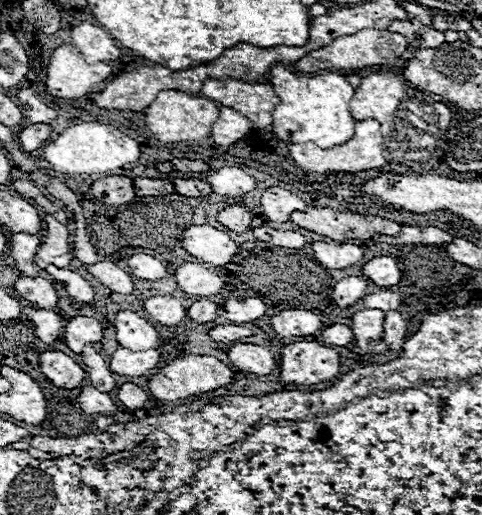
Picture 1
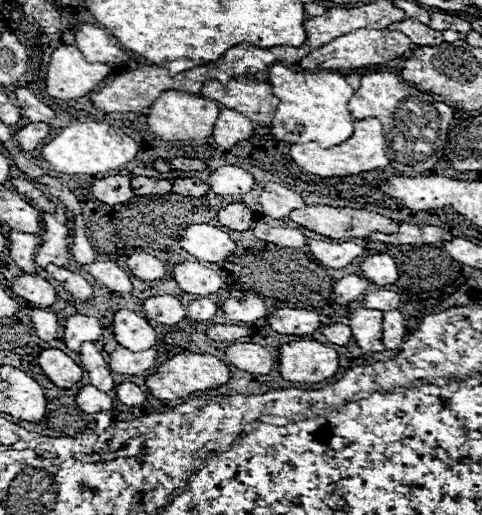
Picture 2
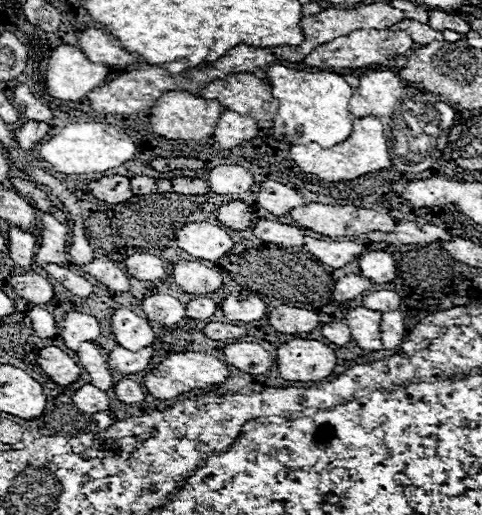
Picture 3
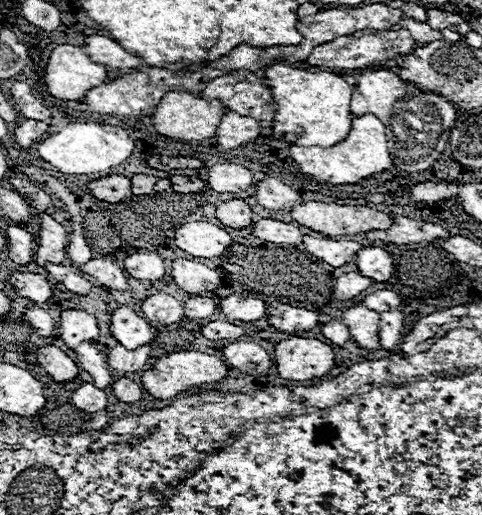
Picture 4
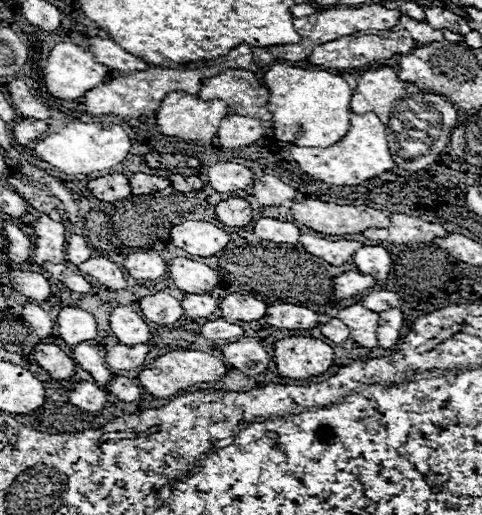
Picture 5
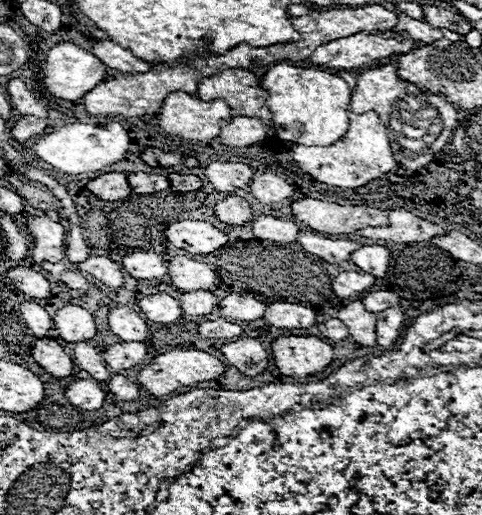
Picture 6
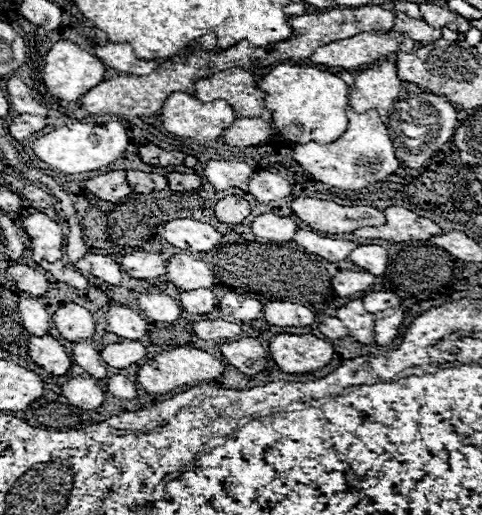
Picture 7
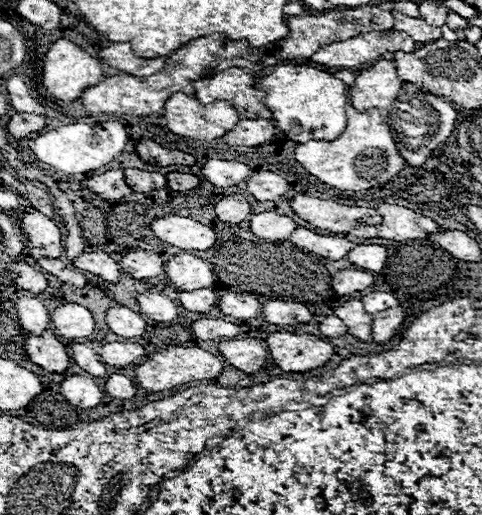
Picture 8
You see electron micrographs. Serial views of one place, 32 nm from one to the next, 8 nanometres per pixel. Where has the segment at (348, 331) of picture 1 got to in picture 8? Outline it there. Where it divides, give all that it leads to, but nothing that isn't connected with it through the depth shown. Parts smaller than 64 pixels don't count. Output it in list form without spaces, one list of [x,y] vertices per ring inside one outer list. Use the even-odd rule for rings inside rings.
[[[334,314],[322,318],[318,328],[320,328],[320,332],[322,332],[324,336],[328,336],[328,338],[338,338],[338,336],[342,336],[342,334],[348,332],[346,326],[344,326],[344,322],[342,322],[340,318],[336,318]]]

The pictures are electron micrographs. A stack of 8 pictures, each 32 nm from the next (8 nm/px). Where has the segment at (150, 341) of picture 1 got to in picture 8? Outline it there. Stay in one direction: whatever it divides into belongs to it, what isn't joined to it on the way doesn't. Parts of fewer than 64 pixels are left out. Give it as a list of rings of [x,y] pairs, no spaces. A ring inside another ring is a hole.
[[[126,306],[110,308],[106,312],[106,324],[114,334],[122,338],[138,338],[146,332],[146,320]]]

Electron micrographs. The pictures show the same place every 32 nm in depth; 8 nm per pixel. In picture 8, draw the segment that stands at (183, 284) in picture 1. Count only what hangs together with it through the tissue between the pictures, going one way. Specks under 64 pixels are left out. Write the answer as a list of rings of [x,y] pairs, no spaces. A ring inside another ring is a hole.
[[[178,252],[178,254],[170,256],[164,270],[166,270],[166,276],[170,278],[170,282],[178,290],[210,288],[216,278],[204,260],[190,252]]]

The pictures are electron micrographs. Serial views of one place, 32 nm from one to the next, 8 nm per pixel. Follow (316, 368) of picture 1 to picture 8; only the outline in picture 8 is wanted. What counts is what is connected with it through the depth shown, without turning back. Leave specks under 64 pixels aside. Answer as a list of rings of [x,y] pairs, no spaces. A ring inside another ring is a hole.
[[[272,332],[266,338],[272,360],[284,372],[306,372],[324,366],[334,354],[334,346],[314,334]]]

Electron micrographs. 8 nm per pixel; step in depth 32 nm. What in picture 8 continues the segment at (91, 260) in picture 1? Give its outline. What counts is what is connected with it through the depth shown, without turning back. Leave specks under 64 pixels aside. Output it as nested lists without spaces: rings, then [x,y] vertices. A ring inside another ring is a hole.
[[[75,220],[65,223],[67,236],[65,237],[65,250],[67,258],[73,261],[84,253],[84,242],[82,240],[82,229]]]

